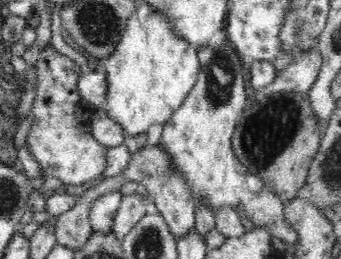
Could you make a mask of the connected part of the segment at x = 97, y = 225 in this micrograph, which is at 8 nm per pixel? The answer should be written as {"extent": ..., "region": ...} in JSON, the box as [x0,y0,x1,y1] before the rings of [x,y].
{"extent":[88,189,123,234],"region":[[[119,189],[99,196],[90,206],[88,217],[93,233],[112,234],[113,216],[119,210],[123,194]]]}

